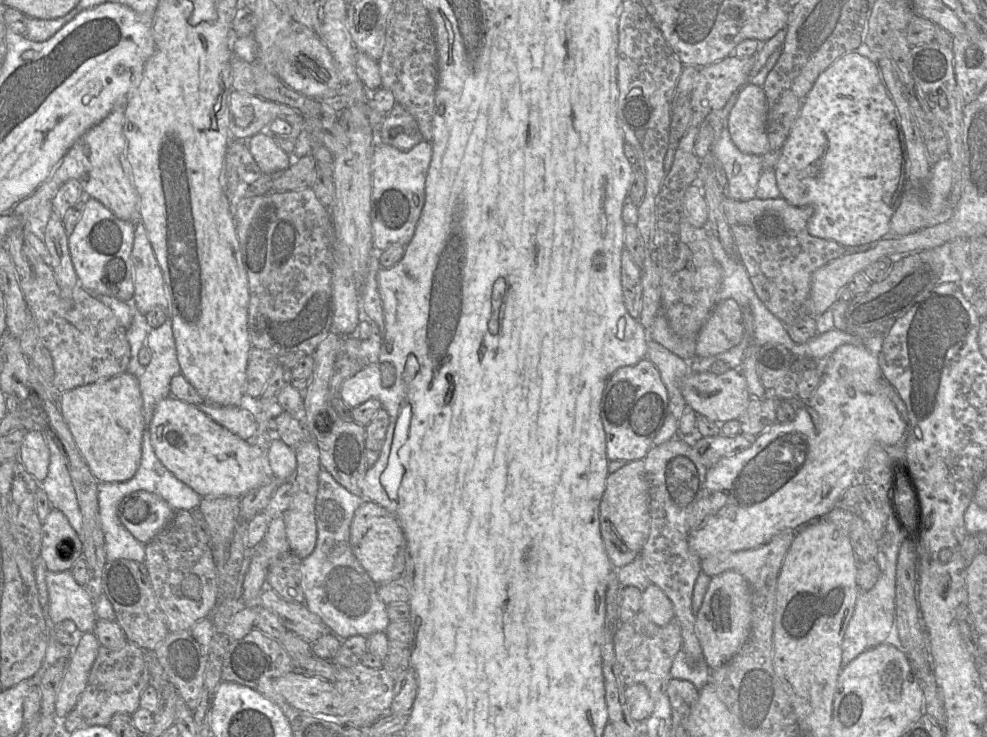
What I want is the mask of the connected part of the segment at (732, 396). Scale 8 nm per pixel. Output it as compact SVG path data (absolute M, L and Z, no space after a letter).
M729 369L723 374L710 371L703 373L690 372L679 382L679 388L686 401L697 415L722 424L730 420L739 420L746 411L751 395L747 382L739 369Z

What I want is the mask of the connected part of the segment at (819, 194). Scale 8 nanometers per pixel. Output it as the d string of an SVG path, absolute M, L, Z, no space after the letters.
M849 52L829 65L817 78L809 91L804 104L782 148L781 155L773 168L781 196L796 207L813 206L814 214L807 228L810 235L833 240L843 247L857 247L877 242L890 234L890 221L906 185L906 146L895 105L881 79L878 66L864 55Z

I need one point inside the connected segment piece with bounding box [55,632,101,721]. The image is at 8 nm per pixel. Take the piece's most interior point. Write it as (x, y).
(86, 648)

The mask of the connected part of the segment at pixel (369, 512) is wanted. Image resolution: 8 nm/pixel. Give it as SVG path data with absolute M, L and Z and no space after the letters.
M366 500L355 511L350 526L350 546L353 554L377 584L386 584L404 575L407 543L395 515L379 504Z

